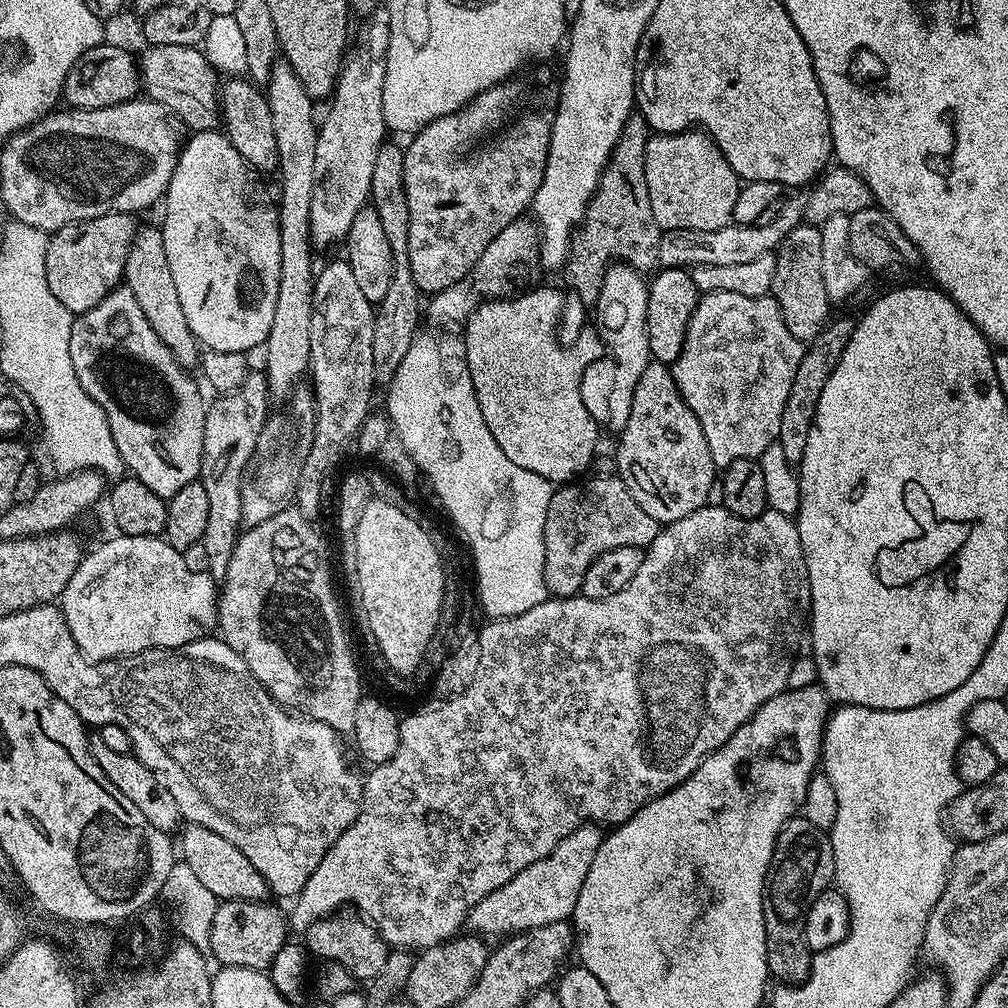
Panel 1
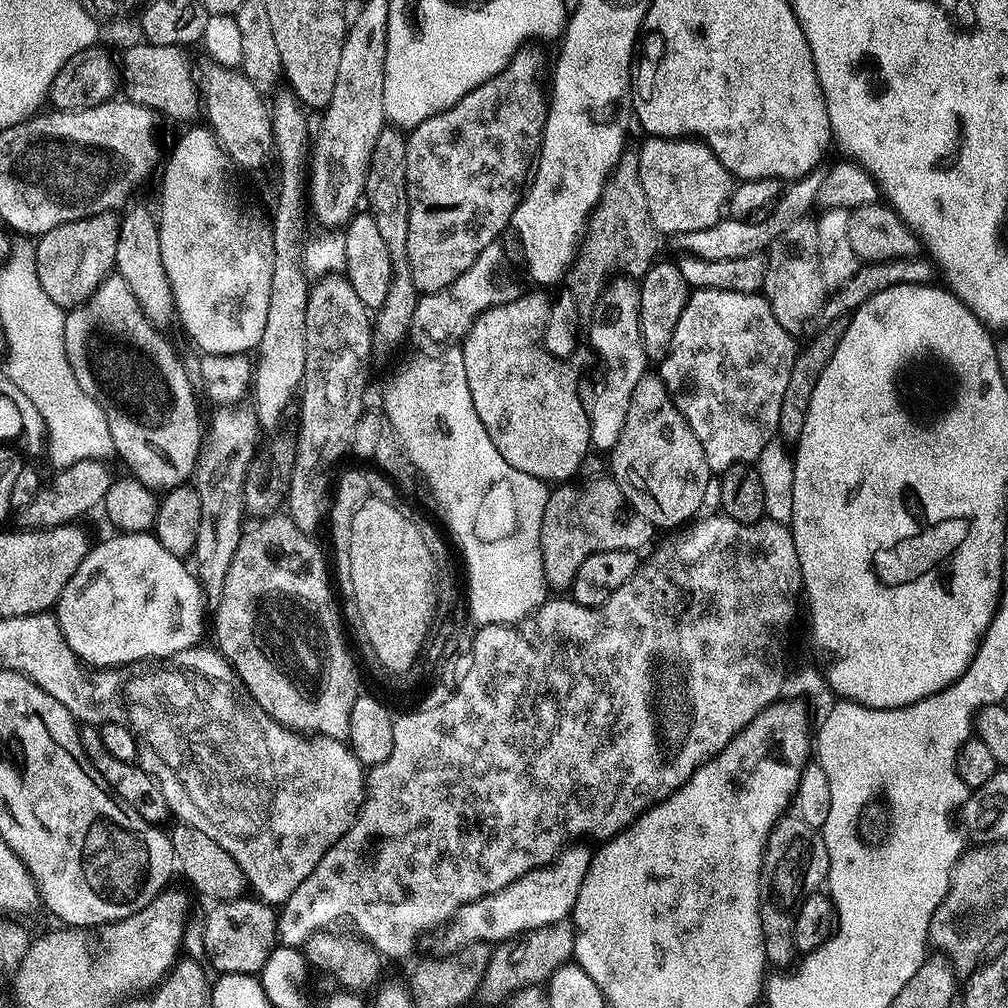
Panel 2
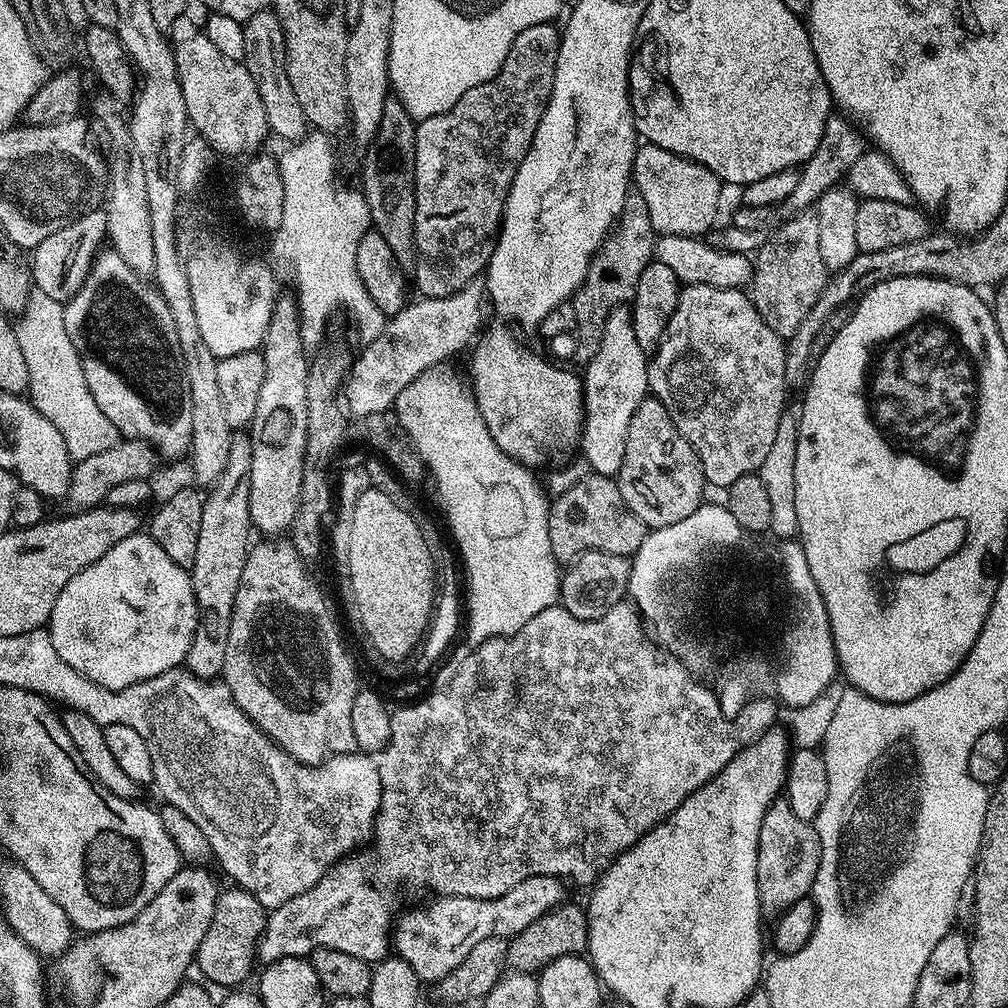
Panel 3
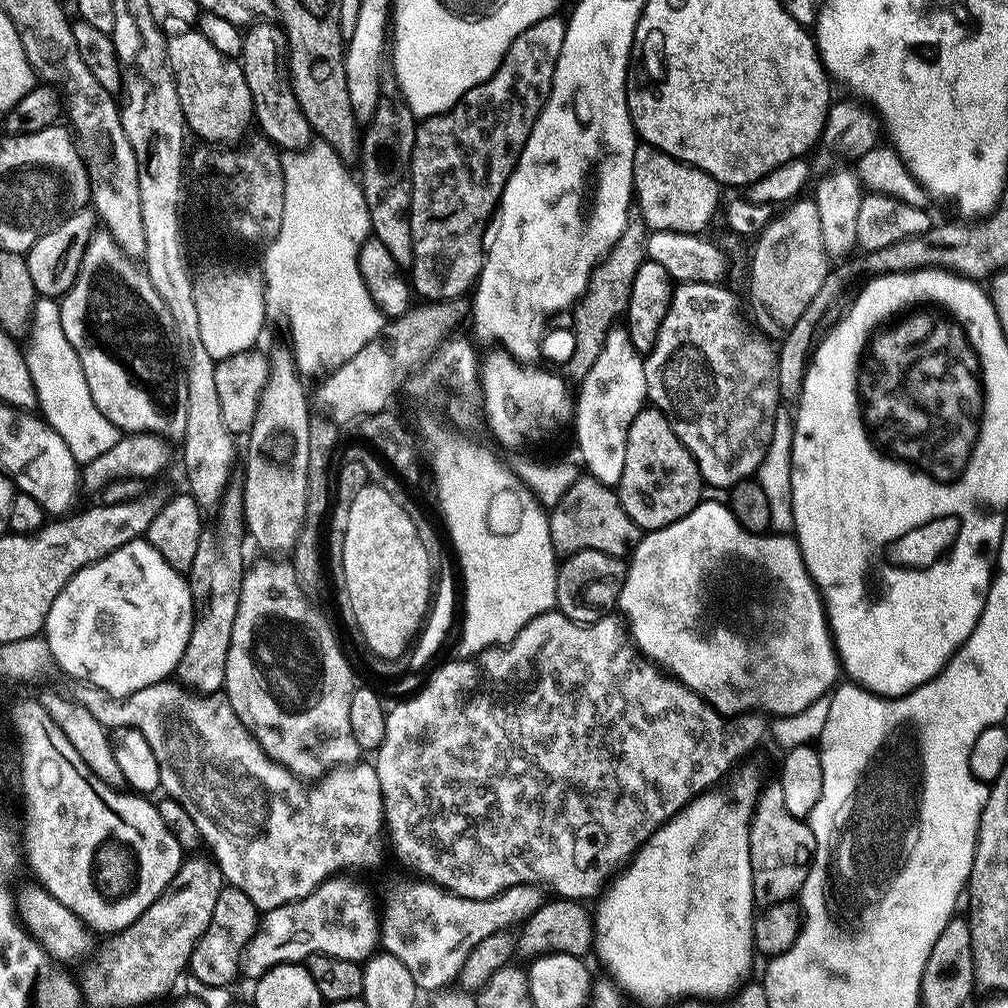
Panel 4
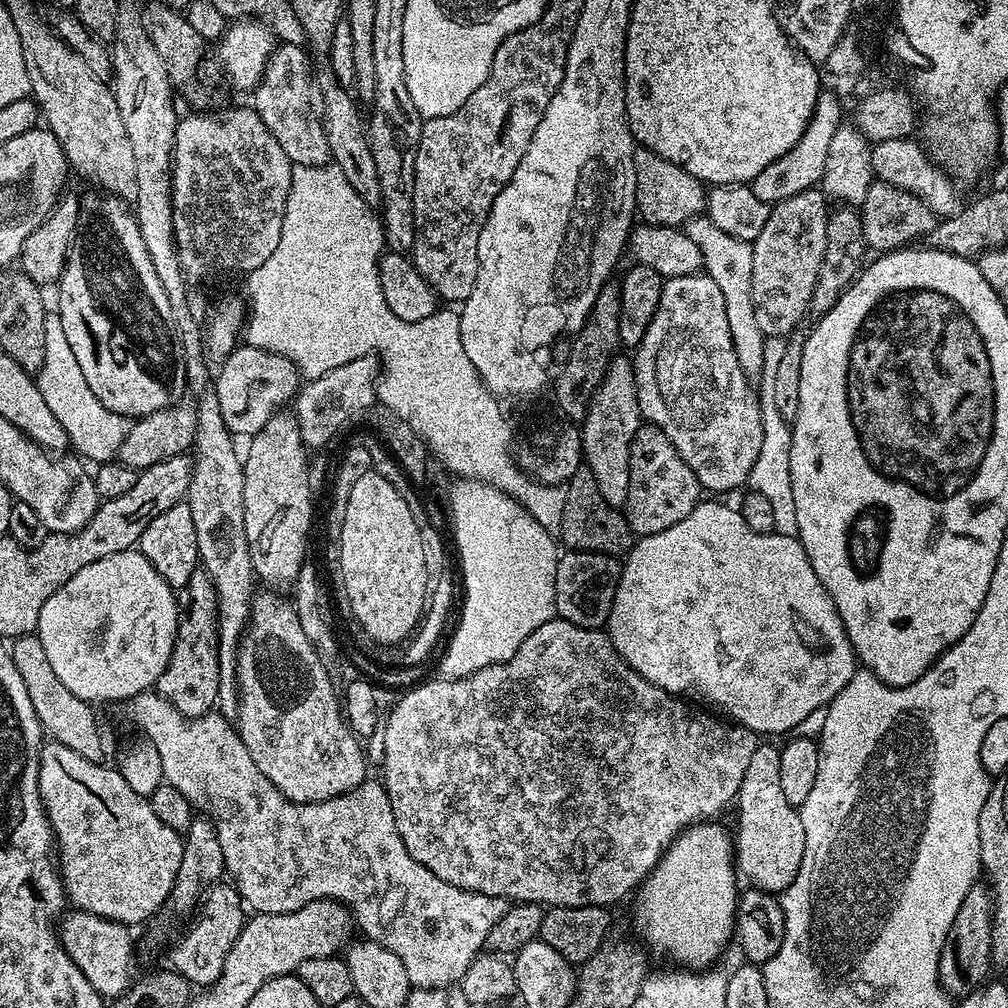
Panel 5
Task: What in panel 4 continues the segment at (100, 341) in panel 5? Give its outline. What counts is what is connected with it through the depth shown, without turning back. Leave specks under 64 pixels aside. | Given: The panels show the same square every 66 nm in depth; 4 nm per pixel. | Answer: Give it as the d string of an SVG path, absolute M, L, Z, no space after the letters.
M77 277L74 278L70 290L65 292L59 301L62 330L66 330L66 338L70 338L70 346L74 346L78 354L78 362L82 362L82 374L86 374L86 386L90 390L90 398L94 398L94 406L98 406L98 410L102 410L102 414L106 414L106 418L110 418L110 422L114 422L114 426L120 429L121 433L157 433L168 438L183 437L186 430L186 412L178 412L176 422L168 424L154 412L148 398L140 390L128 384L124 372L116 364L112 364L96 348L90 348L90 344L86 342L86 336L80 330L80 320L70 318L70 316L82 316L84 302L86 302L86 290L74 290L73 284L78 284Z

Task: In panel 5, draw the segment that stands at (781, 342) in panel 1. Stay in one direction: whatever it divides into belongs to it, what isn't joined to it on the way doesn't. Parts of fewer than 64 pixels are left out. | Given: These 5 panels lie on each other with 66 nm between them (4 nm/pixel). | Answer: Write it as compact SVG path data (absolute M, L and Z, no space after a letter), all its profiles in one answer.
M697 274L695 276L674 276L664 280L664 288L660 292L660 300L656 303L656 309L652 315L652 321L646 326L644 337L634 349L631 357L632 374L636 377L636 407L639 409L641 417L651 427L658 428L662 434L674 446L674 450L679 454L682 462L686 464L696 475L696 483L701 489L712 492L728 492L731 488L743 489L748 482L748 475L754 466L754 458L758 458L758 450L762 446L762 422L760 421L761 401L756 401L754 393L748 389L749 381L746 379L743 370L738 366L738 358L734 354L732 339L730 338L730 326L726 322L726 308L722 302L722 294L718 291L718 285L710 279L707 274Z

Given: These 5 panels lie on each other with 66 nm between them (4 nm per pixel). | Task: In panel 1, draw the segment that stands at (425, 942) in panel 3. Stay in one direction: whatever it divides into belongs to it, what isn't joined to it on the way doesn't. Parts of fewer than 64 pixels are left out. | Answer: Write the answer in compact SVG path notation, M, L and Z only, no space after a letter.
M581 826L563 836L550 856L526 866L526 870L518 873L503 888L479 900L466 917L467 927L474 928L478 931L475 933L485 937L503 937L505 934L520 934L543 924L567 921L576 909L582 882L586 882L586 874L590 874L590 862L594 862L601 839L601 829L596 826Z

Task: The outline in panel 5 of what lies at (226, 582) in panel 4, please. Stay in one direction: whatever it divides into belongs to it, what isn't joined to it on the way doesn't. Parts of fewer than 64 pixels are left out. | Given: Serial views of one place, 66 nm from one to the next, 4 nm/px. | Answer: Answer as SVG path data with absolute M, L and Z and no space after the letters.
M197 570L192 575L186 595L188 600L188 613L183 613L176 630L176 641L172 643L172 656L168 659L168 665L164 667L164 673L157 678L154 685L155 691L164 696L184 716L198 717L207 716L213 711L216 699L220 696L220 655L218 647L218 621L220 619L220 598L216 595L216 587L212 585L208 573Z

